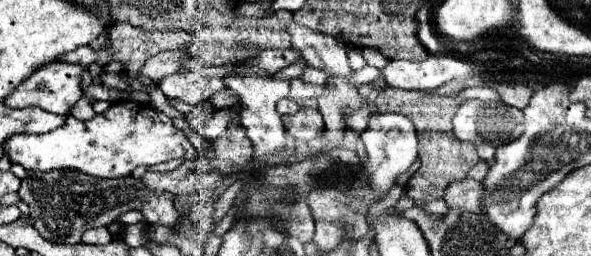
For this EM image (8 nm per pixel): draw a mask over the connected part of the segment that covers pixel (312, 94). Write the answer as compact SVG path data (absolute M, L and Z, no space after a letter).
M293 79L289 99L295 99L295 101L299 101L299 99L317 99L323 91L325 91L323 85L311 85L311 83L305 83L301 79Z

